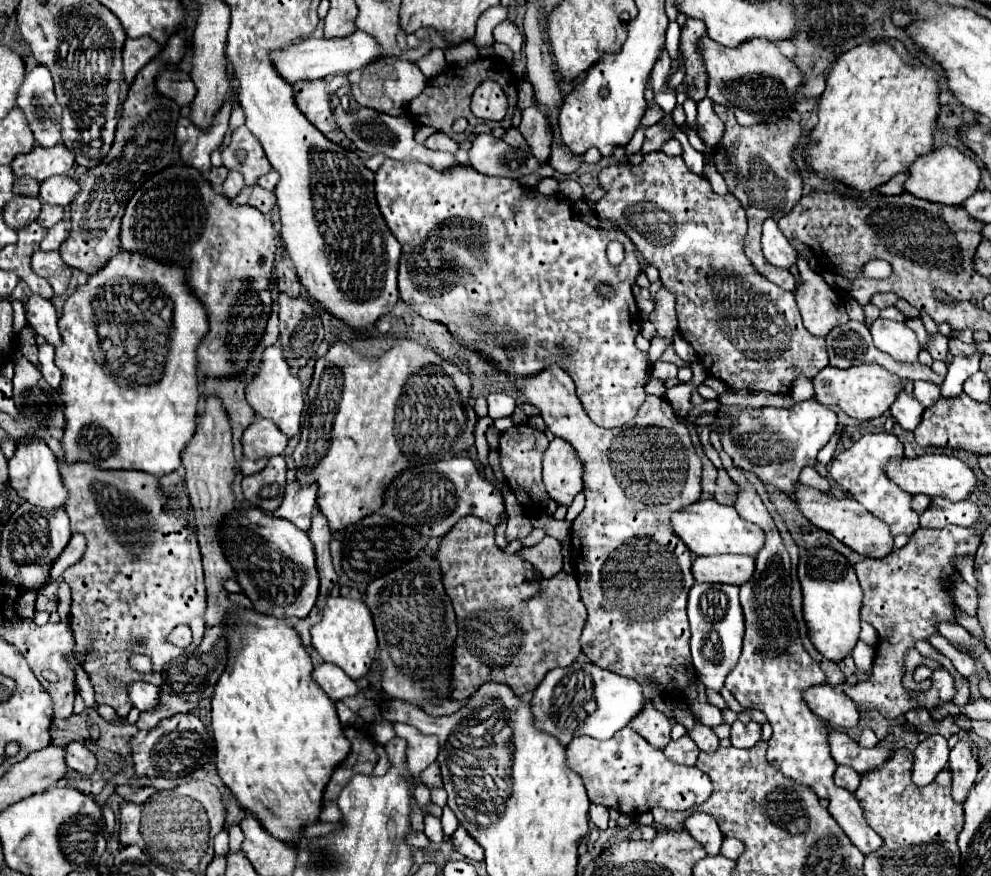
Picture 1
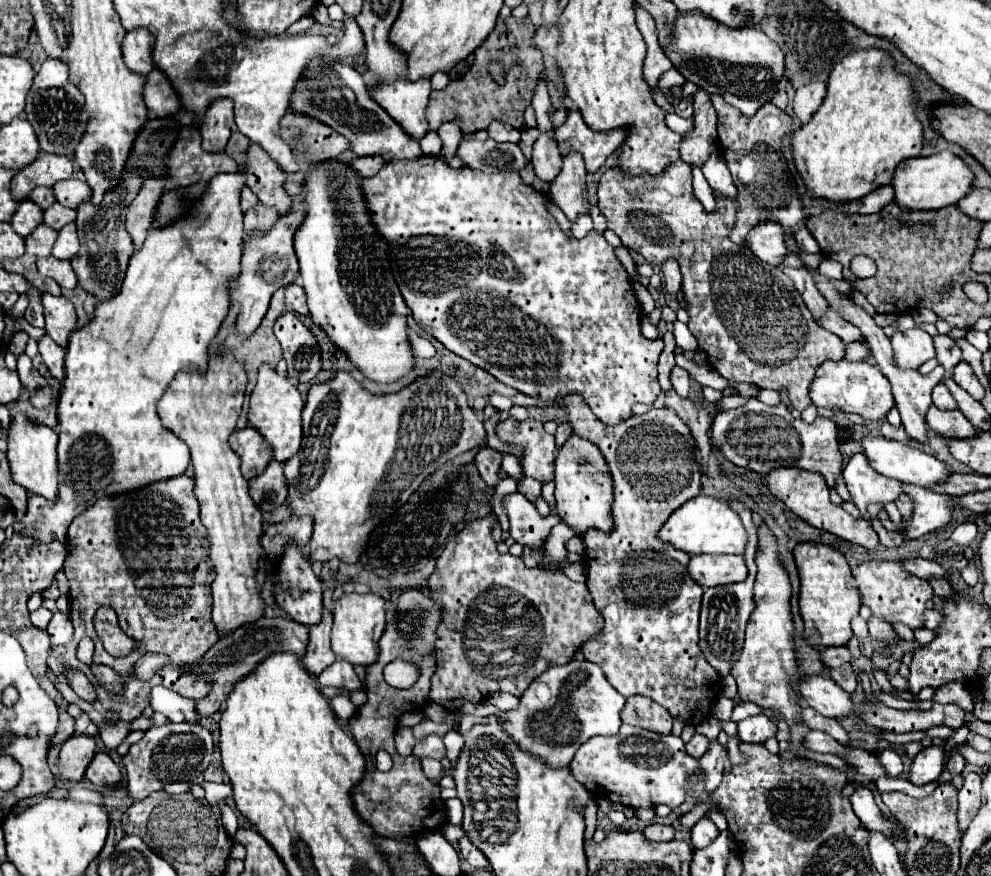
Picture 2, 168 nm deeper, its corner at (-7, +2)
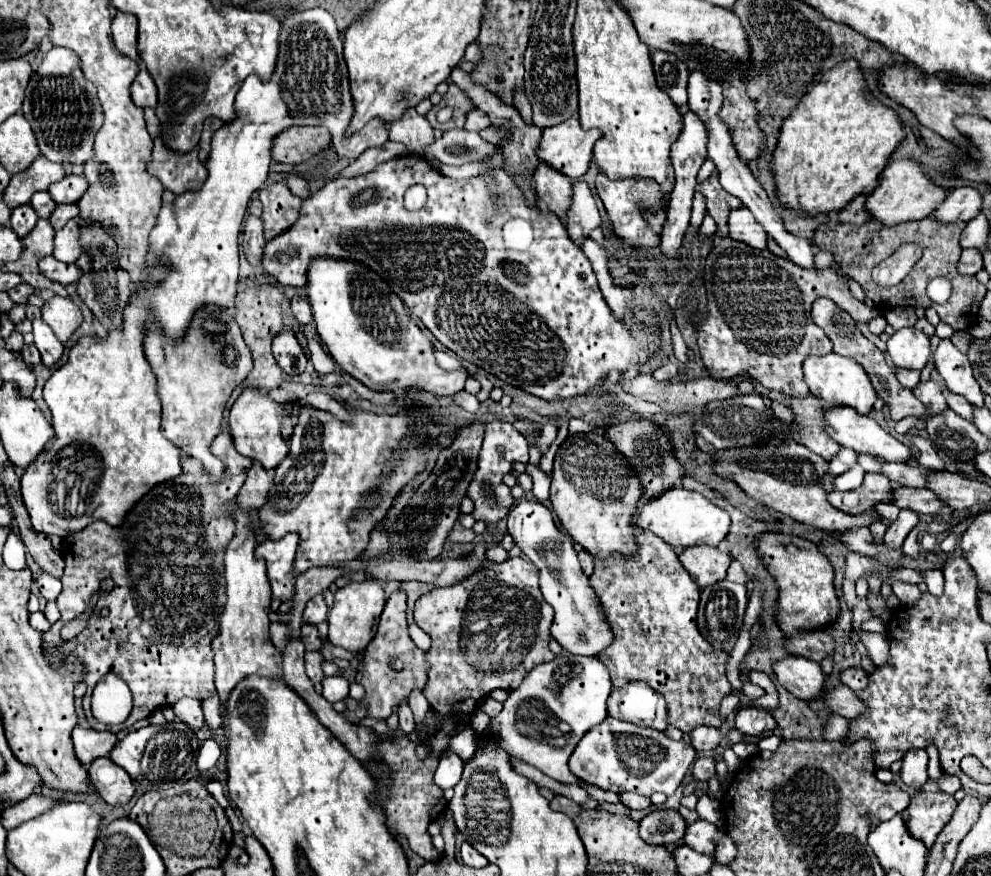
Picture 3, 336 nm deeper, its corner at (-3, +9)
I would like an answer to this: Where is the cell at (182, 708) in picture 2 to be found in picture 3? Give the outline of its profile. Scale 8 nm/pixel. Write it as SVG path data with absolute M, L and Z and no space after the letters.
M191 697L181 699L179 703L173 703L171 709L175 711L179 721L187 723L195 731L201 729L201 725L205 723L203 721L203 711L201 711L201 701L197 701L197 699L191 699Z

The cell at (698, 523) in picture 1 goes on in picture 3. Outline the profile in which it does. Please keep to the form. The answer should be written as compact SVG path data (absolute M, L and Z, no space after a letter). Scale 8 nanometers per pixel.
M673 487L667 493L651 499L641 507L639 513L639 527L649 529L675 549L685 549L693 545L713 545L717 547L729 533L729 513L715 503L711 503L707 497L703 497L697 491L689 491L683 487Z

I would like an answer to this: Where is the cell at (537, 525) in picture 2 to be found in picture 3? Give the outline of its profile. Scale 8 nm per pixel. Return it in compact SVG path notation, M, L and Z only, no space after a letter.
M523 499L511 505L509 511L509 535L515 545L539 567L541 573L541 593L545 601L555 609L555 619L551 625L551 635L573 655L599 655L611 641L613 633L599 605L589 579L583 575L573 539L565 537L553 523L551 511L533 499Z

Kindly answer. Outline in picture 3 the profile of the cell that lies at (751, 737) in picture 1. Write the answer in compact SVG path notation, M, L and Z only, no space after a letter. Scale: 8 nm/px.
M741 707L735 717L735 727L743 735L761 735L763 731L773 731L777 723L769 711L755 707Z

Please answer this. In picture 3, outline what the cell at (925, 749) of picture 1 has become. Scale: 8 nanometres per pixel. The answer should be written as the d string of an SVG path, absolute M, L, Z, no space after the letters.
M911 749L903 757L903 767L899 771L905 785L917 789L927 781L927 751L925 749Z

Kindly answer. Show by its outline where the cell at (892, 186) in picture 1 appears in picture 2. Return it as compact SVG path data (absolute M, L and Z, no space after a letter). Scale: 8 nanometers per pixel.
M881 186L879 190L873 190L861 200L859 214L875 214L881 208L885 208L889 202L893 202L893 186Z

